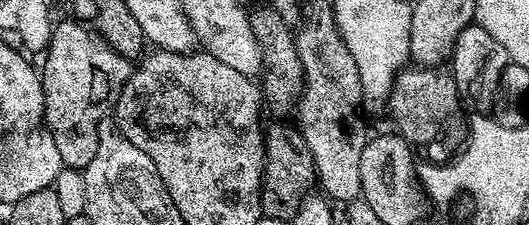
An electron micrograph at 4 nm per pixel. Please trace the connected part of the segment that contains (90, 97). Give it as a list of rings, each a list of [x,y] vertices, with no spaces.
[[[67,19],[55,26],[43,54],[44,124],[58,147],[61,166],[83,171],[98,152],[101,134],[96,124],[113,112],[115,103],[134,68],[110,43],[85,22]]]

